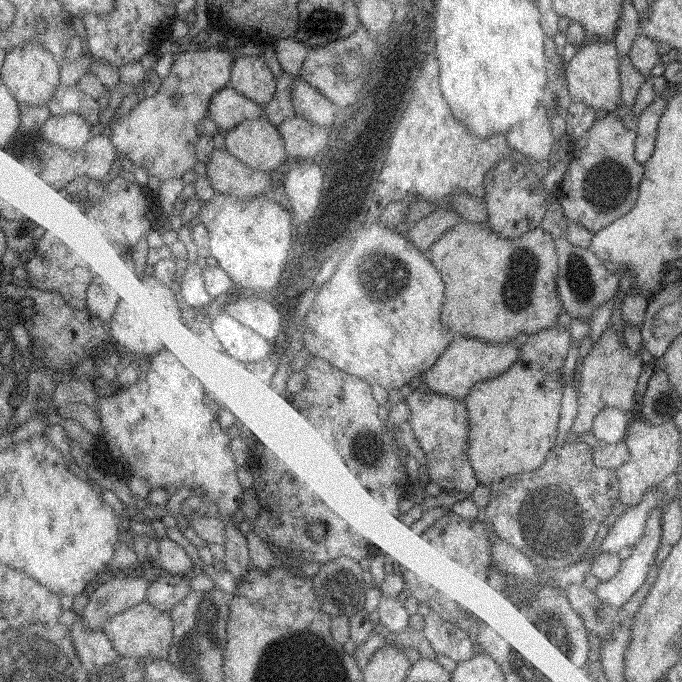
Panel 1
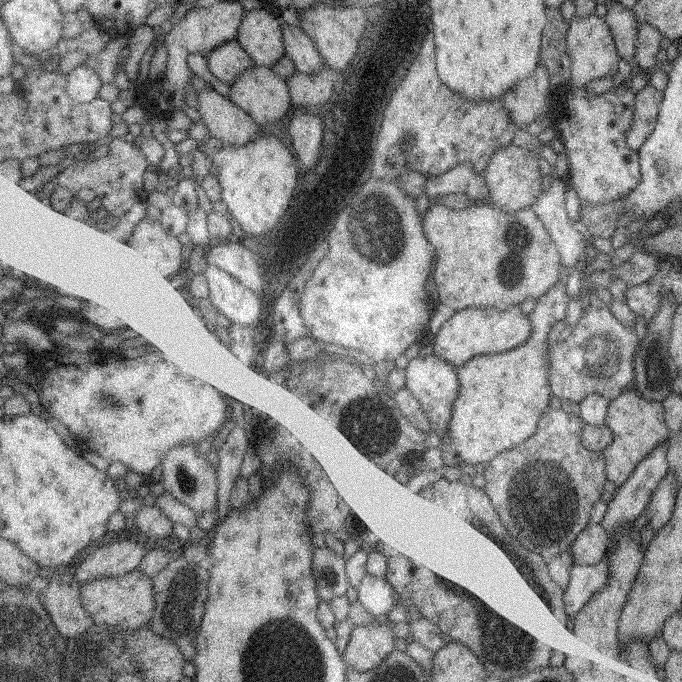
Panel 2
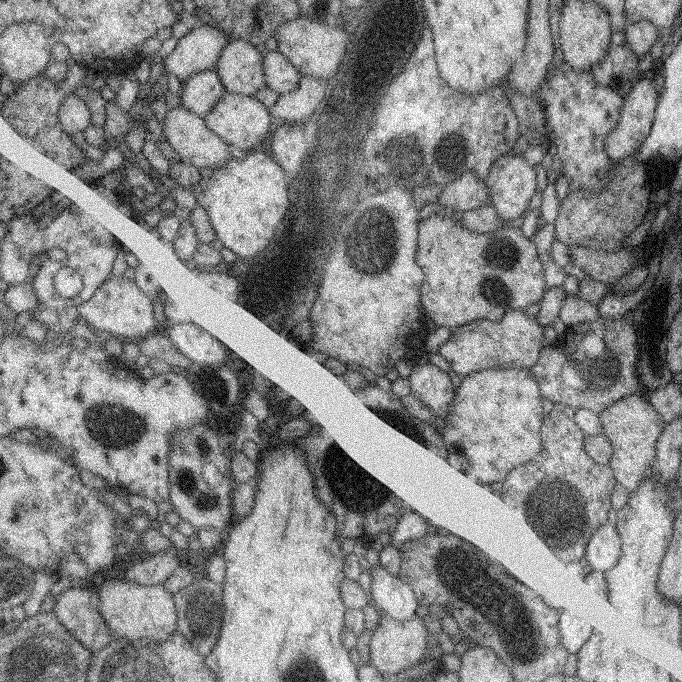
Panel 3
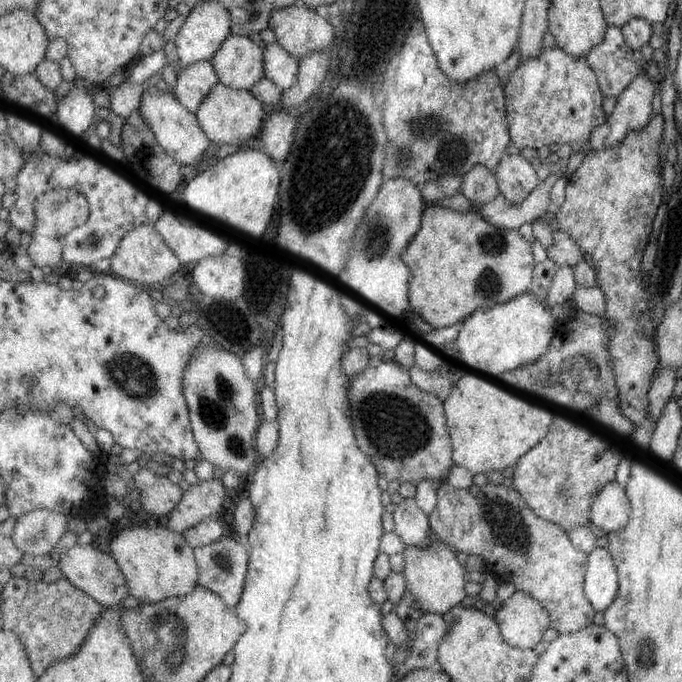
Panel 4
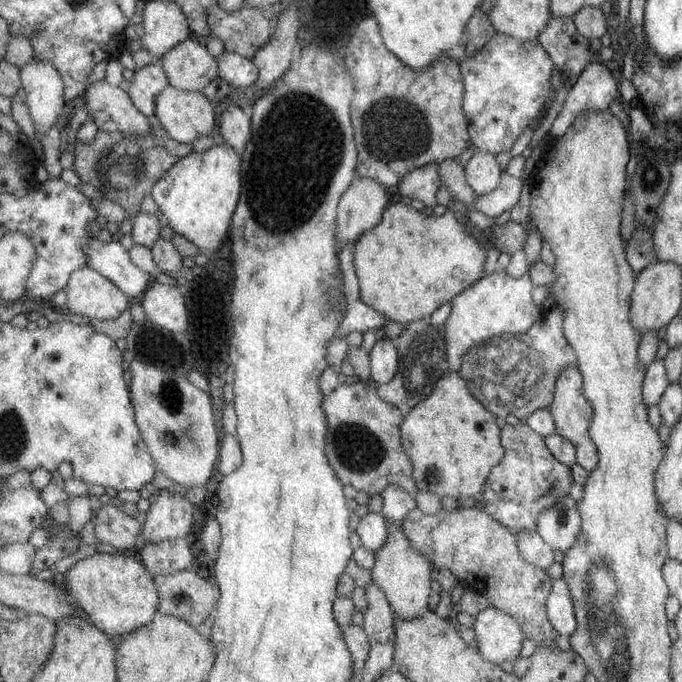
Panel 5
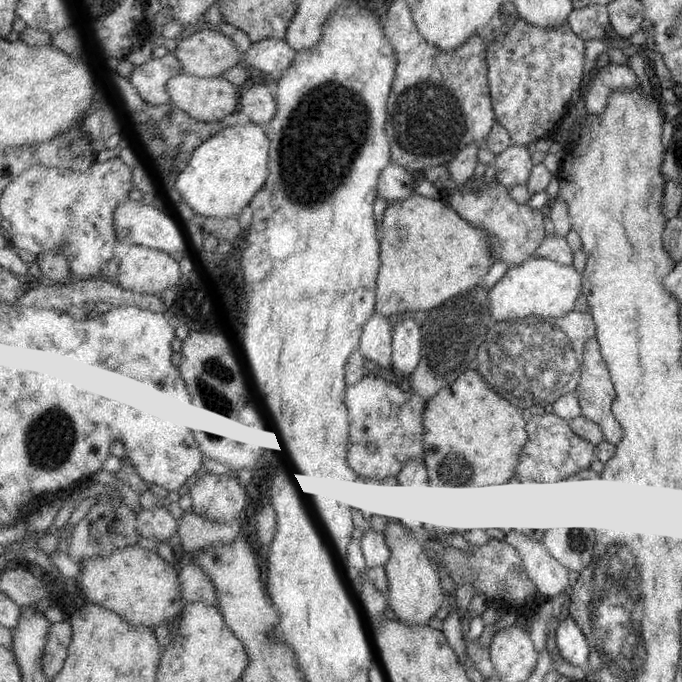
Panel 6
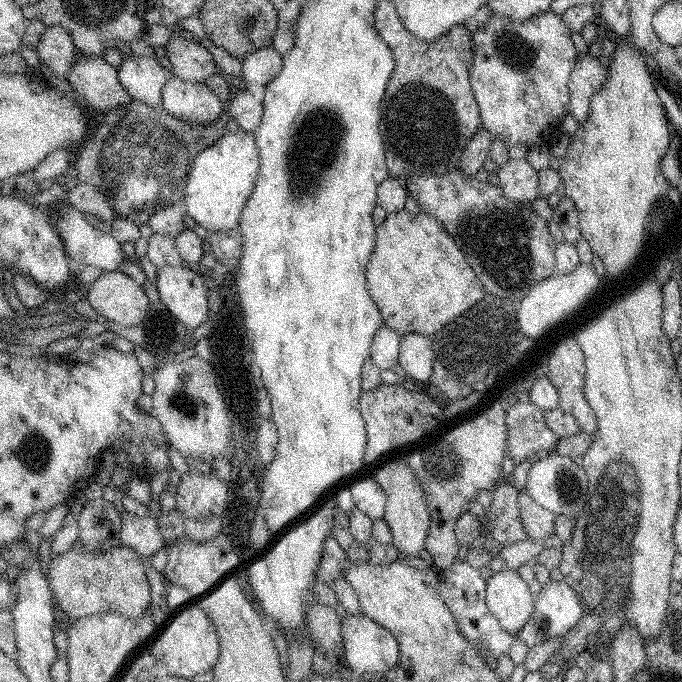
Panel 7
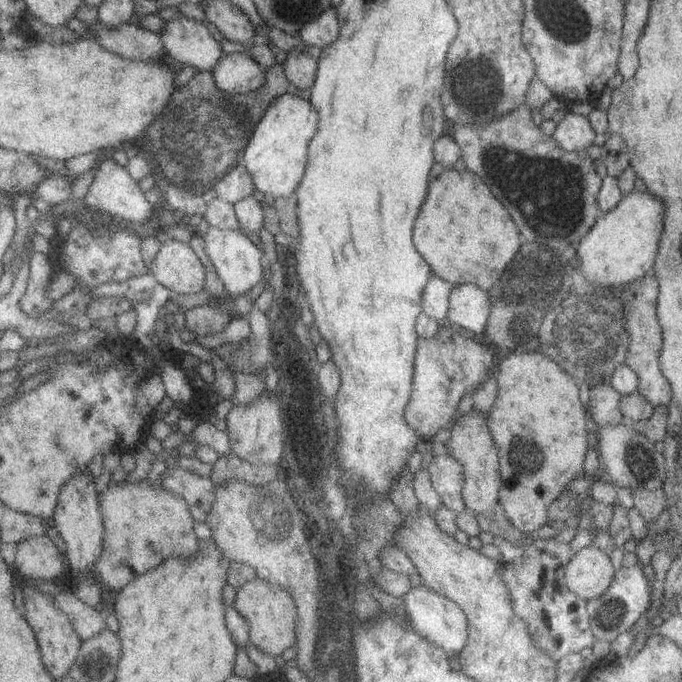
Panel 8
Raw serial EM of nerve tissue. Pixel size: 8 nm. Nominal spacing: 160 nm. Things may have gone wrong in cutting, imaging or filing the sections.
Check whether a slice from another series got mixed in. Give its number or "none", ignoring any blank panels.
none

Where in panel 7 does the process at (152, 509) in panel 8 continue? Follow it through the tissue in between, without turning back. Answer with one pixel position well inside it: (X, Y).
(84, 585)

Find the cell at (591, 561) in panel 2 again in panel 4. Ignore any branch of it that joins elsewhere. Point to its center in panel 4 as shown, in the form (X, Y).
(610, 510)

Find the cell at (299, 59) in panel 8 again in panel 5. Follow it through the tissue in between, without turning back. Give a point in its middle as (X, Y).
(235, 124)

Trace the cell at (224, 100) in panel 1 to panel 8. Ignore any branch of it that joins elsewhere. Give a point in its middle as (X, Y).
(189, 42)

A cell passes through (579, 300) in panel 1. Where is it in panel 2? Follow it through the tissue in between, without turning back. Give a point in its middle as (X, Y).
(549, 208)

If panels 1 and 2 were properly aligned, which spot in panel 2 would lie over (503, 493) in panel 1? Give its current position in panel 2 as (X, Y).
(498, 469)

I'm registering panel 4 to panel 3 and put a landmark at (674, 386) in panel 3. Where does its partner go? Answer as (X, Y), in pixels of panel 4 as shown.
(665, 402)

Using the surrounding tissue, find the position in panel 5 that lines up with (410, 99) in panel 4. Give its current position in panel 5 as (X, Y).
(367, 106)

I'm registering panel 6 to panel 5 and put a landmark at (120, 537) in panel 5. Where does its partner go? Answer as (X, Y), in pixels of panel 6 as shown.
(158, 537)

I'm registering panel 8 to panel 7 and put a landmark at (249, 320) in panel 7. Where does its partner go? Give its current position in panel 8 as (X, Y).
(306, 289)

